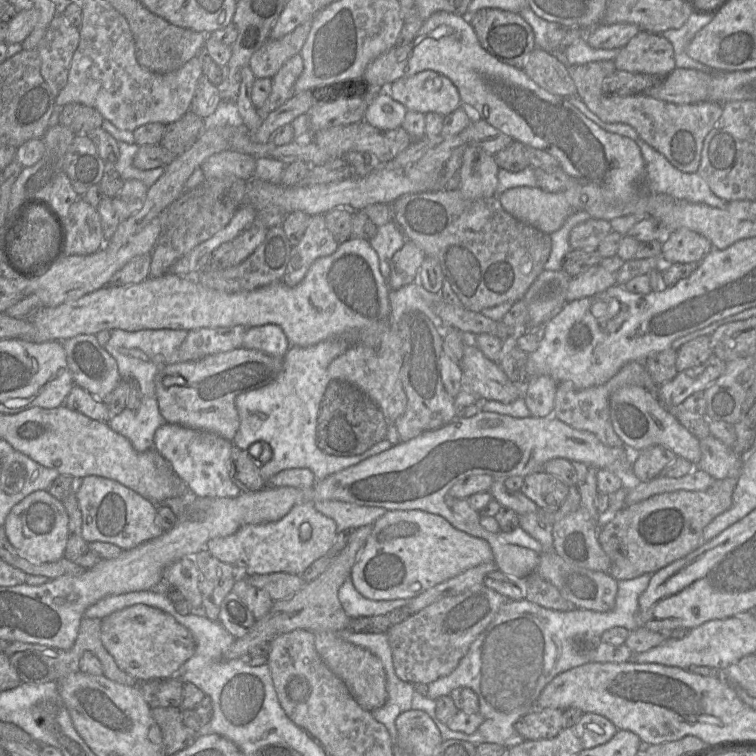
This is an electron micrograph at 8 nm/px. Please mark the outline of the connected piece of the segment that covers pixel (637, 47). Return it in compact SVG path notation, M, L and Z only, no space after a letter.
M640 30L619 49L614 59L617 70L666 76L676 68L674 49L661 33Z

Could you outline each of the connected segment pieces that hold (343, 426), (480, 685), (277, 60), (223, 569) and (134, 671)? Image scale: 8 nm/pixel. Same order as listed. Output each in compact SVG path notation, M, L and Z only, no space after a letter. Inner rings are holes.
M332 380L320 404L316 442L329 455L356 456L386 439L390 424L377 404L361 390L347 382Z
M647 573L647 574L643 574L639 577L633 578L633 579L627 579L627 580L619 580L618 582L618 591L617 591L617 596L616 596L616 602L615 602L615 607L613 610L608 611L608 612L596 612L596 611L592 611L592 610L585 610L585 609L574 609L574 610L570 610L570 611L557 611L557 610L552 610L552 609L547 609L544 608L542 606L539 606L538 604L535 604L533 602L530 602L526 599L523 600L511 600L506 602L504 605L502 605L499 609L499 611L497 612L496 616L494 617L494 619L492 620L492 622L487 626L487 628L479 634L479 636L475 639L475 641L471 644L467 654L463 657L463 659L460 661L459 665L456 667L456 669L450 673L449 675L442 677L430 684L428 684L429 687L429 691L427 696L422 696L418 691L415 690L414 688L414 684L405 682L403 680L401 680L397 674L395 669L391 669L390 672L388 672L386 665L384 664L383 660L381 659L381 655L378 654L376 651L369 650L371 651L374 655L376 655L377 657L380 658L380 660L383 663L383 666L385 668L385 672L387 674L387 692L388 692L388 700L385 703L385 705L379 709L376 709L374 711L372 711L372 715L373 717L380 723L384 724L386 727L390 727L391 723L394 721L394 730L397 730L396 727L396 719L397 717L402 714L403 712L406 712L408 710L414 709L414 710L422 710L425 711L430 717L431 719L435 722L435 724L437 725L438 729L441 732L441 736L443 741L446 740L450 740L450 739L455 739L455 740L464 740L464 741L468 741L470 743L473 743L475 745L481 744L481 743L496 743L496 744L500 744L503 745L505 747L511 747L514 745L517 745L519 743L521 743L522 741L524 741L524 739L517 733L517 731L515 730L515 724L523 717L525 716L527 713L529 713L538 697L540 696L541 692L543 691L543 689L546 687L546 685L548 685L557 675L568 671L572 668L584 665L586 663L588 663L587 658L580 656L576 651L574 651L573 647L572 647L572 640L578 636L578 635L584 635L584 634L592 634L598 637L601 637L602 634L606 631L609 630L613 627L623 627L626 628L629 632L637 630L638 628L640 628L640 616L639 616L639 607L638 607L638 599L639 596L647 589L648 584L650 582L651 576L653 574L651 573ZM459 687L466 687L466 688L470 688L472 689L478 696L479 698L479 704L480 704L480 714L483 716L484 721L483 723L479 726L478 730L471 734L465 734L463 732L459 732L459 731L453 731L451 729L449 729L447 724L442 723L441 721L438 720L437 716L436 716L436 699L442 697L442 696L449 696L451 694L451 692Z
M308 20L280 39L269 38L249 60L253 75L258 79L272 79L287 60L300 54L311 25L312 20Z
M207 548L198 552L194 560L200 571L202 612L207 618L218 621L221 603L232 592L240 571L212 556Z
M137 604L102 619L100 636L118 667L139 683L174 677L195 653L192 633L170 614L148 605Z

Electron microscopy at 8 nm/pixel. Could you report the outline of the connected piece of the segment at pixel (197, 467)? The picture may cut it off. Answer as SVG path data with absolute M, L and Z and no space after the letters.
M165 422L154 434L154 449L170 464L194 496L228 498L242 493L230 478L233 443L214 433Z

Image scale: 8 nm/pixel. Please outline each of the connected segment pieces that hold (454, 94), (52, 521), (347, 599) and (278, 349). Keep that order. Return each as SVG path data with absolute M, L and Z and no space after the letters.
M424 70L400 78L389 85L387 92L409 111L435 112L446 116L462 106L457 88L444 75Z
M48 490L34 491L14 505L6 517L4 529L11 545L31 562L56 562L64 557L68 540L68 515L63 502Z
M351 576L345 580L338 592L339 600L350 618L377 616L407 606L411 599L371 600L362 596L355 588Z
M276 324L248 328L242 347L259 350L272 356L284 358L291 344L283 329Z

